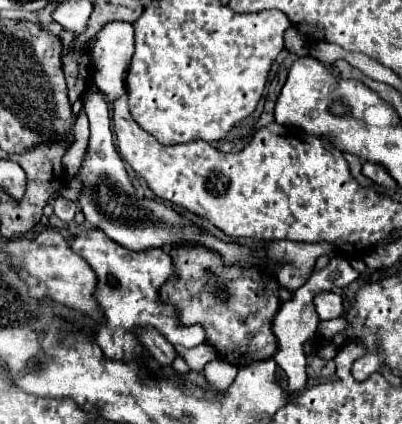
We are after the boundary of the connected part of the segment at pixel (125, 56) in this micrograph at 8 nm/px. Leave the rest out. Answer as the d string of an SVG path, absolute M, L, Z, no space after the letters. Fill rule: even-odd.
M108 22L92 40L94 82L108 102L126 94L124 80L134 52L134 28L130 22Z

